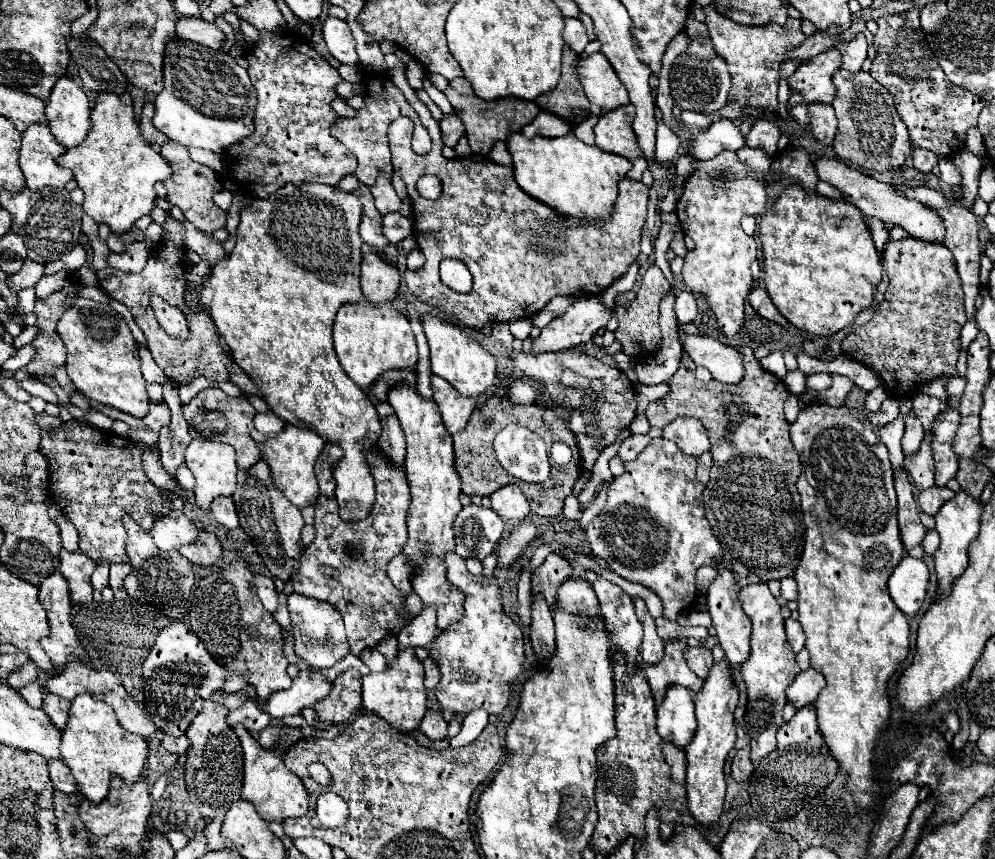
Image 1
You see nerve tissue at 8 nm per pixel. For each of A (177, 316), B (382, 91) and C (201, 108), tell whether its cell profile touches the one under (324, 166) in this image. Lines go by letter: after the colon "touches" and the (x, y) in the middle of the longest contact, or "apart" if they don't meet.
A: apart
B: touches (344, 144)
C: touches (254, 110)

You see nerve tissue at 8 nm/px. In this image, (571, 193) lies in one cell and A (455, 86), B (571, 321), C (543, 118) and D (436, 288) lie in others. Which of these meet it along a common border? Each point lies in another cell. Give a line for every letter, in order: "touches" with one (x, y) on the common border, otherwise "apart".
A: touches (511, 132)
B: apart
C: touches (544, 135)
D: touches (559, 211)

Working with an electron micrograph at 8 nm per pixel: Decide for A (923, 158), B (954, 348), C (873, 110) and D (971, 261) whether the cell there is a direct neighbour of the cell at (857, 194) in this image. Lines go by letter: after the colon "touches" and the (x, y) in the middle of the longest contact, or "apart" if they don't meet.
A: apart
B: touches (924, 239)
C: touches (847, 162)
D: touches (943, 222)

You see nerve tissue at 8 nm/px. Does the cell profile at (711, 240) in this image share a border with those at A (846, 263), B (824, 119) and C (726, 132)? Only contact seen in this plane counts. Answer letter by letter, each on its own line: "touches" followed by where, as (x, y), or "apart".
A: touches (764, 210)
B: apart
C: touches (714, 156)

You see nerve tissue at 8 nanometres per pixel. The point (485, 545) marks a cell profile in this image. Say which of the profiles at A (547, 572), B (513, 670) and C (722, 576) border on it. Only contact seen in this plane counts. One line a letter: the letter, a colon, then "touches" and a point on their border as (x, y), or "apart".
A: apart
B: touches (460, 555)
C: apart

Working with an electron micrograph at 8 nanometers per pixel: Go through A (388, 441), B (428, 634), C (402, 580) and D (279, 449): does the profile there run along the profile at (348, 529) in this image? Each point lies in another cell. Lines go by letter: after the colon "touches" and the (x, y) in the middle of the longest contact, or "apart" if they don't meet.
A: touches (388, 456)
B: touches (402, 628)
C: touches (390, 578)
D: touches (315, 474)

